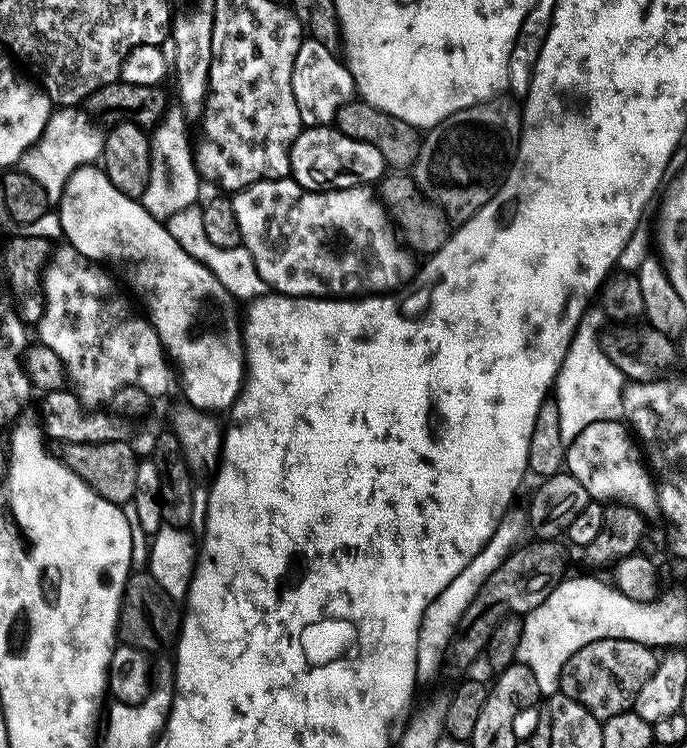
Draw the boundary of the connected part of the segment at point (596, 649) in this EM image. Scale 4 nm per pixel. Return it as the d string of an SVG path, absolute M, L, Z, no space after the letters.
M614 638L590 642L590 646L582 646L582 650L575 652L566 662L560 675L560 692L579 700L590 714L603 722L635 705L638 690L642 690L646 678L654 674L657 663L657 653L645 644Z

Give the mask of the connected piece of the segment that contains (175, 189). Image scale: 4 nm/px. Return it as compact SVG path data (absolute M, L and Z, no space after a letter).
M171 103L165 109L163 118L153 125L150 140L150 178L146 190L140 197L143 207L162 221L172 215L193 207L198 201L202 178L196 168L192 144L188 142L188 119L179 103Z

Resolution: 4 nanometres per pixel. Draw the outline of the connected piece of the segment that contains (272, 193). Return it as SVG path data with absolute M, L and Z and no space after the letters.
M291 178L259 180L235 193L231 201L238 218L241 245L250 252L259 274L273 293L321 298L382 296L403 289L418 271L417 257L398 235L393 217L375 187L311 192Z

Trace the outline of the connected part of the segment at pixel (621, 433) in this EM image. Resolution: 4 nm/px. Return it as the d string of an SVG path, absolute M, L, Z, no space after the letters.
M619 419L590 422L590 426L586 426L586 430L582 430L582 434L578 434L578 438L574 438L574 442L567 445L566 471L568 475L578 478L578 482L582 482L582 486L586 486L589 497L593 500L628 504L645 518L651 518L652 515L660 512L655 479L633 433Z

